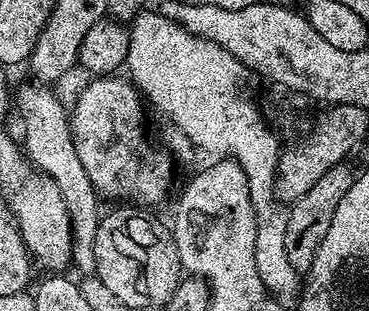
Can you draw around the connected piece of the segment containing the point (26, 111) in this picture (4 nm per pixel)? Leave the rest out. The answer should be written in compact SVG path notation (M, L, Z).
M38 85L42 87L26 87L18 95L16 95L16 111L18 107L18 115L22 118L22 127L26 130L26 143L24 142L24 150L30 161L42 172L47 175L56 185L56 189L60 189L60 197L64 197L64 205L68 205L68 213L70 214L70 236L74 244L72 245L72 263L76 268L82 270L83 276L93 275L94 266L96 265L96 249L94 242L96 241L96 229L100 218L100 210L98 211L98 202L100 196L95 191L88 173L84 173L84 165L80 165L80 157L76 153L76 145L74 138L70 133L70 121L68 118L67 108L62 108L62 103L49 91L49 86Z

